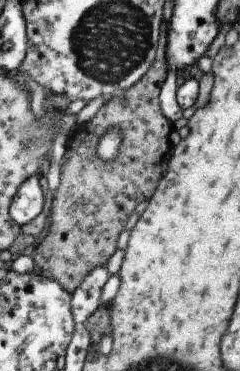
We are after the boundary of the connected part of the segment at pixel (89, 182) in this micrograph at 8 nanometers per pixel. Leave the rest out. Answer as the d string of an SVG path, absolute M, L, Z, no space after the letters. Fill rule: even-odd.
M161 21L161 34L157 41L155 60L143 78L129 87L121 96L112 95L112 98L98 108L94 118L76 125L74 132L69 134L66 142L66 153L62 164L60 184L54 192L51 206L51 224L49 232L43 241L33 250L31 256L35 261L35 274L55 279L69 294L83 282L86 274L95 267L106 266L111 255L117 250L119 234L125 230L127 219L135 206L144 200L150 200L157 188L158 182L165 174L173 146L169 142L169 134L173 124L159 107L159 92L165 82L168 68L166 67L166 44L168 24ZM112 126L118 126L122 132L122 145L118 157L113 162L103 162L96 153L99 137Z

